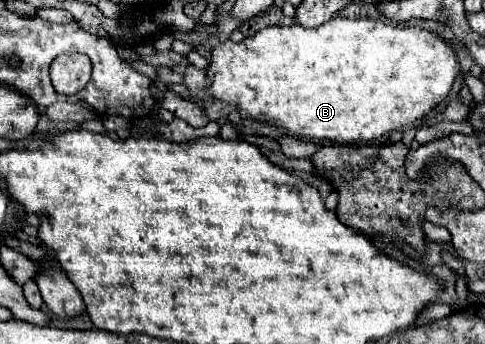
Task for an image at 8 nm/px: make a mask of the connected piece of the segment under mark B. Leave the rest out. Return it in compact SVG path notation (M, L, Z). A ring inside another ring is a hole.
M333 17L331 21L325 21L321 27L301 27L299 23L293 23L289 27L265 27L261 31L257 31L253 37L243 39L241 43L233 43L233 41L223 41L217 47L213 47L211 51L211 63L207 67L207 75L209 75L209 87L207 91L211 93L211 97L225 101L227 105L235 107L241 115L249 115L253 119L271 119L265 123L271 123L275 127L285 129L289 135L299 137L299 139L307 139L307 141L337 141L337 143L353 143L353 141L373 141L383 137L389 131L401 129L403 125L411 125L417 119L421 119L425 113L429 113L437 103L441 103L451 85L455 75L459 73L459 63L455 59L453 49L437 35L419 29L419 27L405 27L405 25L385 25L381 21L369 21L369 19L341 19L341 17Z

